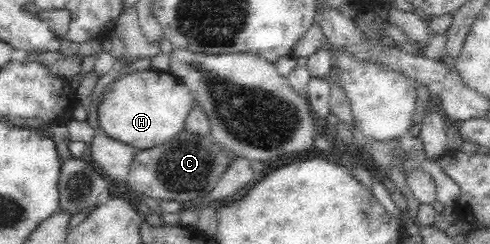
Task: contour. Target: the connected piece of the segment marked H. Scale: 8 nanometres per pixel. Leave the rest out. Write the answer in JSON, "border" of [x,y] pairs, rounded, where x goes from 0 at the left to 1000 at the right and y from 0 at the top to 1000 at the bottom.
{"border":[[[269,287],[220,352],[196,459],[208,541],[284,611],[304,611],[357,561],[373,525],[380,471],[396,426],[392,381],[367,316],[341,291]]]}

